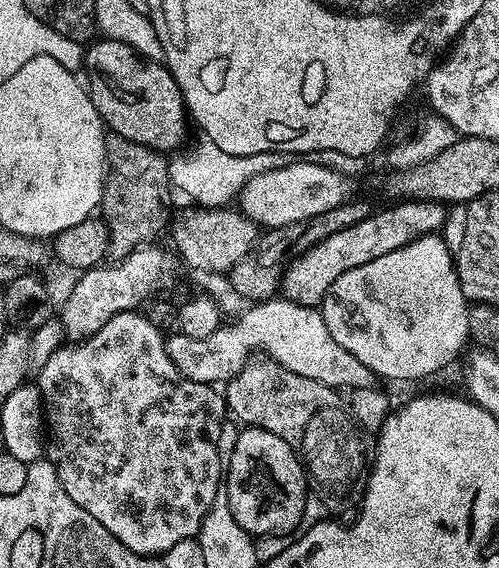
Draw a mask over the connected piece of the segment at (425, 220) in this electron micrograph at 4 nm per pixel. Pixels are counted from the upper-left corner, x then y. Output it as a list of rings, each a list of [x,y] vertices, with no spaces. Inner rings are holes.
[[[408,199],[391,204],[383,211],[375,210],[364,221],[348,229],[332,233],[326,239],[318,239],[313,244],[315,247],[308,248],[299,259],[291,258],[282,272],[281,294],[305,307],[318,307],[322,298],[330,294],[330,287],[340,273],[348,273],[348,269],[356,265],[368,265],[368,261],[376,261],[376,257],[384,257],[384,253],[392,253],[392,249],[400,249],[413,239],[439,234],[446,223],[447,208],[441,203]]]

